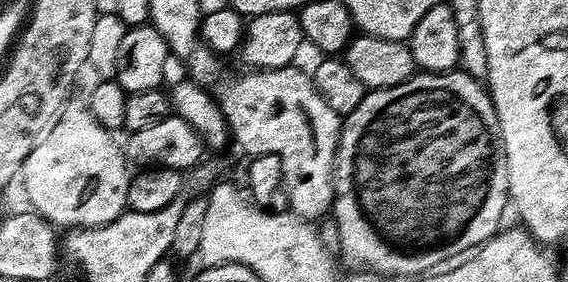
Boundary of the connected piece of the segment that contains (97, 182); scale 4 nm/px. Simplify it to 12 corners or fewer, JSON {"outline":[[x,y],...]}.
{"outline":[[68,104],[23,161],[30,208],[56,227],[128,208],[120,142]]}

